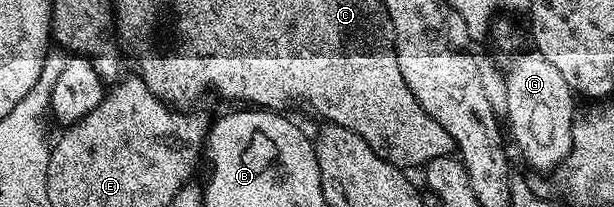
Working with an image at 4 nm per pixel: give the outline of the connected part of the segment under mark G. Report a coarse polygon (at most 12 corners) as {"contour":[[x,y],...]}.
{"contour":[[539,51],[506,75],[506,119],[530,167],[574,146],[575,92]]}

